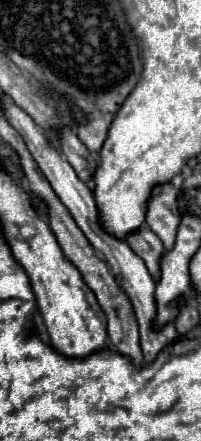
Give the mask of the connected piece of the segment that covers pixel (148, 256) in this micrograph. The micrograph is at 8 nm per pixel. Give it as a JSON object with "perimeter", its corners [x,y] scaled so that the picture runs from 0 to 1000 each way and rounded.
{"perimeter":[[[711,510],[682,528],[652,528],[632,537],[632,551],[721,592],[751,628],[771,637],[791,637],[791,592],[801,592],[801,583],[821,574],[801,542],[731,510]]]}

